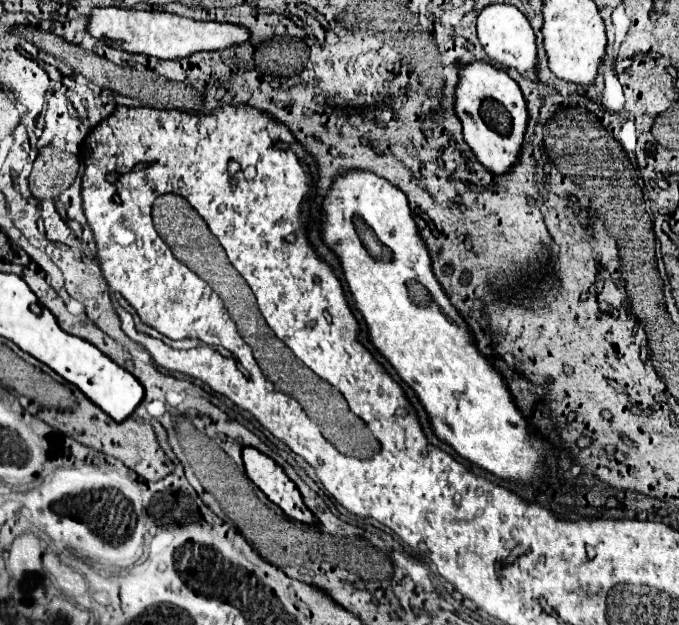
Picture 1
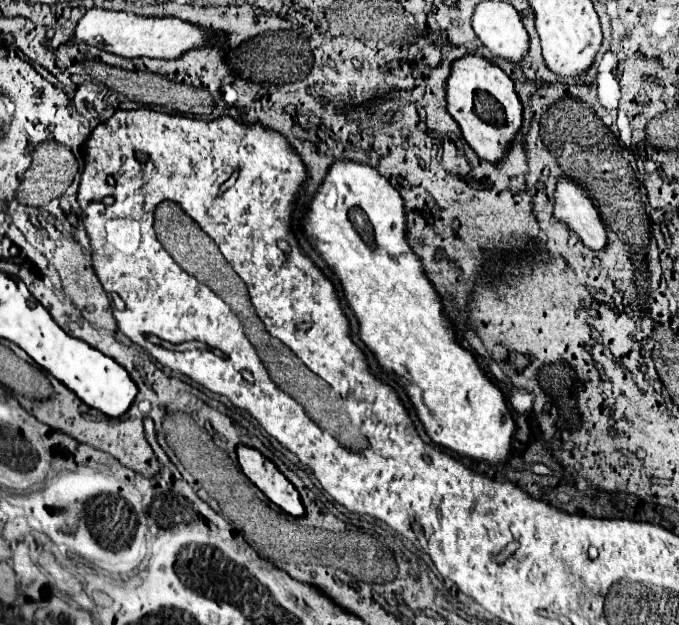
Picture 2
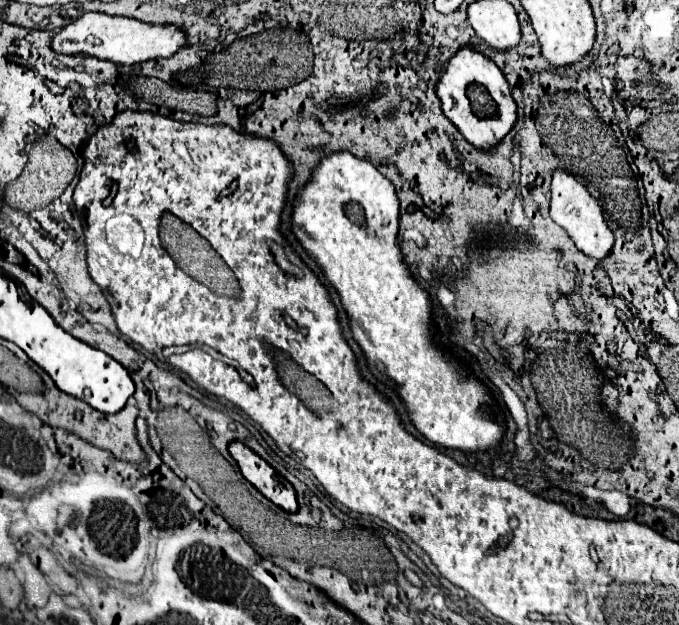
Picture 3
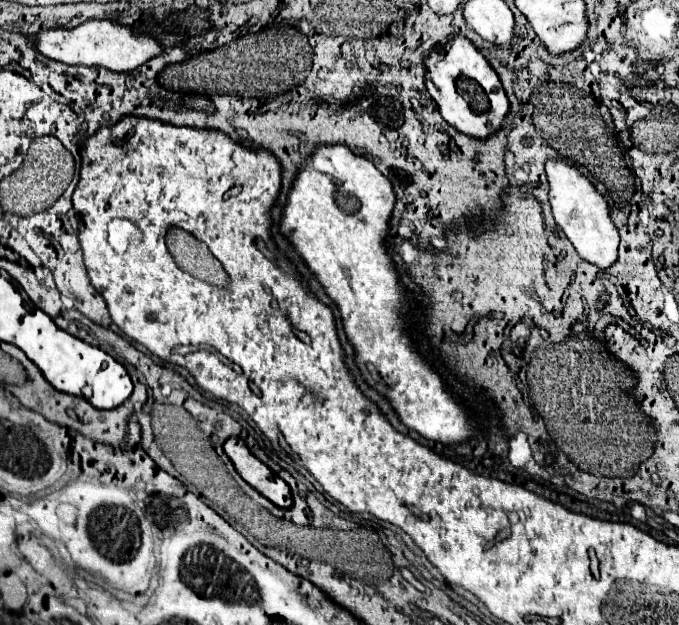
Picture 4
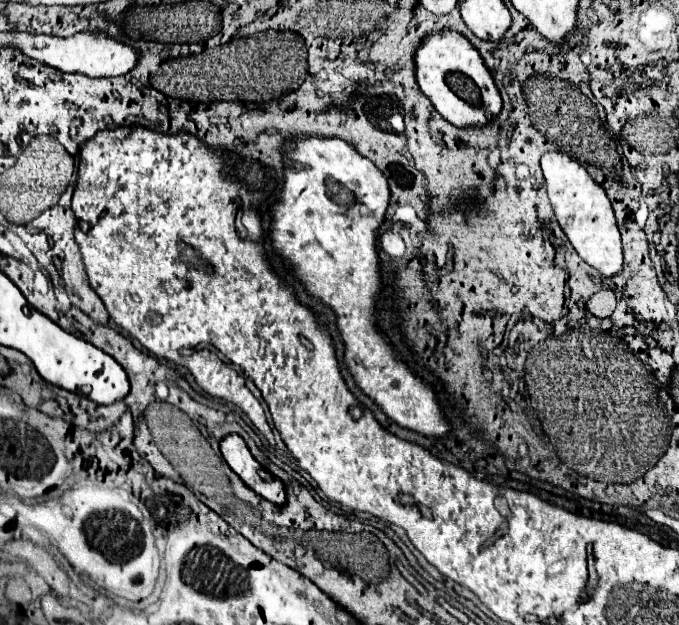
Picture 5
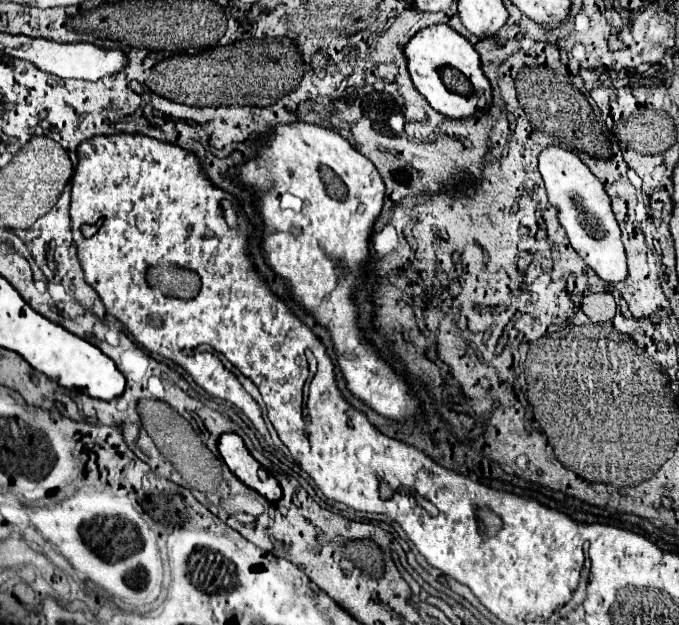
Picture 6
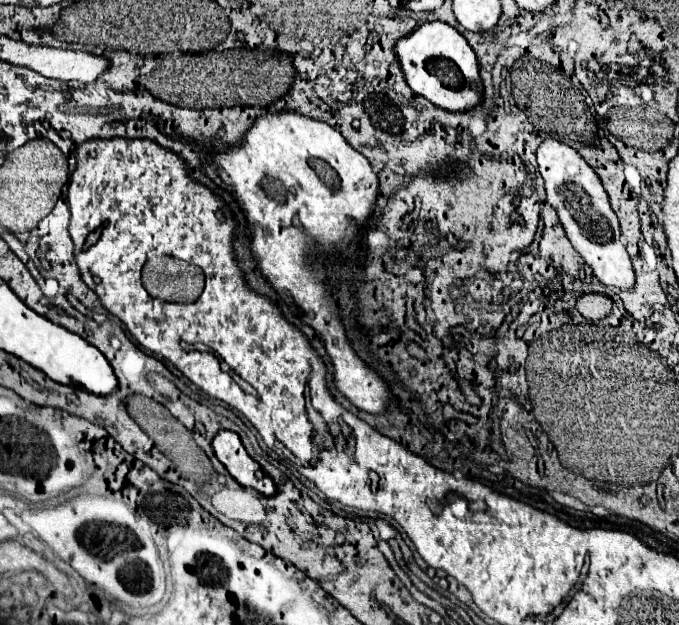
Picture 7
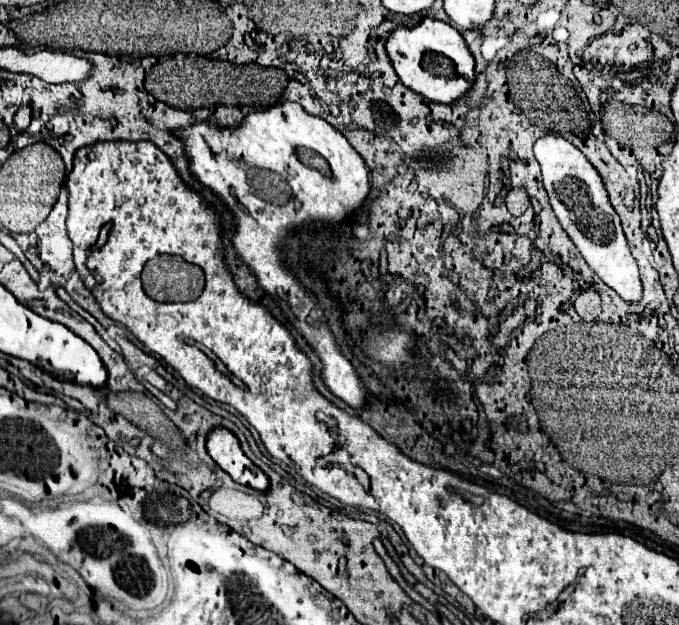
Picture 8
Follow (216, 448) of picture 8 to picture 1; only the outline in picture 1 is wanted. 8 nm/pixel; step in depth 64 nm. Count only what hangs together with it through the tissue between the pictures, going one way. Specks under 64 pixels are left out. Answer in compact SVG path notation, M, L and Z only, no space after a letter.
M242 448L242 462L248 478L290 518L304 524L316 524L316 518L302 502L298 488L272 458L254 448Z

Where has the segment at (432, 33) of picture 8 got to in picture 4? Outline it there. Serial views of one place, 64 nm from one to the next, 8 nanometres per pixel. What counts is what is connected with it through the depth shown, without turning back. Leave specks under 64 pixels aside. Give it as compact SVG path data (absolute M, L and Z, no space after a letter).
M454 36L442 40L436 50L426 56L424 64L426 90L450 126L474 138L486 138L502 128L502 122L508 114L508 98L494 68L468 38Z

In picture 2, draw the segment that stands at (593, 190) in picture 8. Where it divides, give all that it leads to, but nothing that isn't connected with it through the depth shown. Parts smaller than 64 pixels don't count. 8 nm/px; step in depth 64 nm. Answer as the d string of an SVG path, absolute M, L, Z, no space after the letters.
M558 178L554 190L554 218L566 224L590 250L602 250L608 242L606 226L594 202L570 178Z

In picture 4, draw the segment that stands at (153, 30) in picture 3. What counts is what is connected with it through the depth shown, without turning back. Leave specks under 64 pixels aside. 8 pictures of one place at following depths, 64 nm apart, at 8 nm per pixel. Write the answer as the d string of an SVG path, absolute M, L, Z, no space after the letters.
M88 20L78 28L66 30L46 30L30 36L34 40L34 48L38 54L68 64L68 66L88 66L88 68L106 68L110 72L130 72L150 58L158 56L162 50L160 44L152 36L142 36L132 32L128 26L110 22L110 20Z

